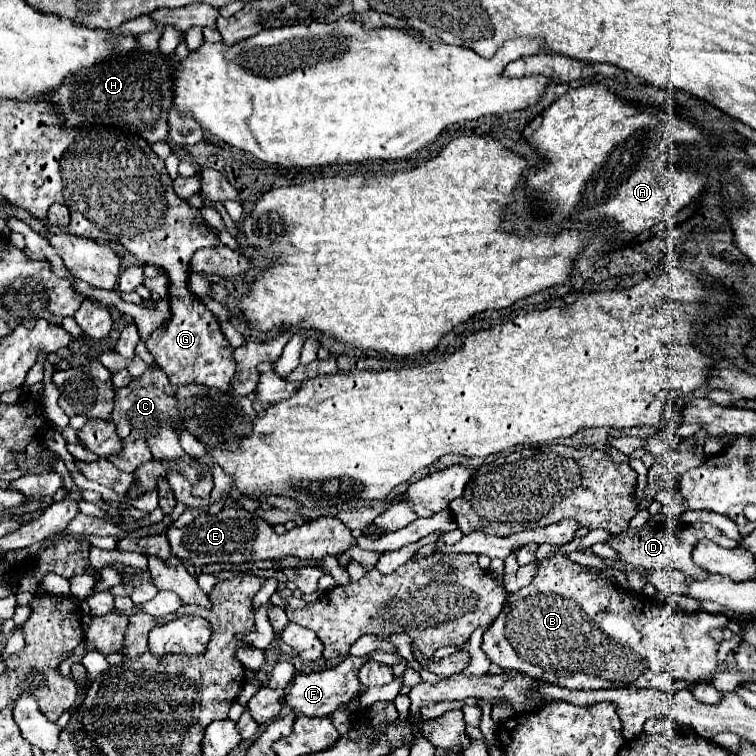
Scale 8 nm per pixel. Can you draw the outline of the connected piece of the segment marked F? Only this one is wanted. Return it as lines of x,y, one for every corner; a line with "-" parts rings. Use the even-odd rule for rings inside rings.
348,655
340,665
326,669
326,671
316,671
316,673
296,673
294,679
290,681
290,687
284,695
284,703
294,711
310,717
326,717
334,713
342,703
348,703
356,691
358,691
358,669
366,663
366,657
354,657

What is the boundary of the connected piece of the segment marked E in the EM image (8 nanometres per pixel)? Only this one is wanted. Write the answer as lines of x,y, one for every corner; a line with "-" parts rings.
226,507
218,515
198,515
192,523
184,527
168,527
166,539
170,543
172,555
182,563
202,567
212,563
246,563
258,559
282,559
288,555
300,557
304,561
322,561
326,555
340,555
350,547
356,547
356,539
352,531
336,517
322,517
316,521
308,521
308,525
300,525
284,535
278,535
264,519
240,509

